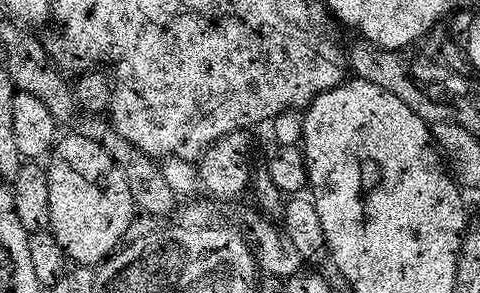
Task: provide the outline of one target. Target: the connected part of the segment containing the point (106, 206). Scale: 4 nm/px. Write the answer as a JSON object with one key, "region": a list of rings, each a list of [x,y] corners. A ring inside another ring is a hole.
{"region":[[[67,134],[53,145],[49,158],[50,164],[45,165],[50,211],[48,230],[60,242],[67,261],[97,266],[127,239],[126,231],[136,217],[128,178],[120,174],[120,166],[92,138]]]}

